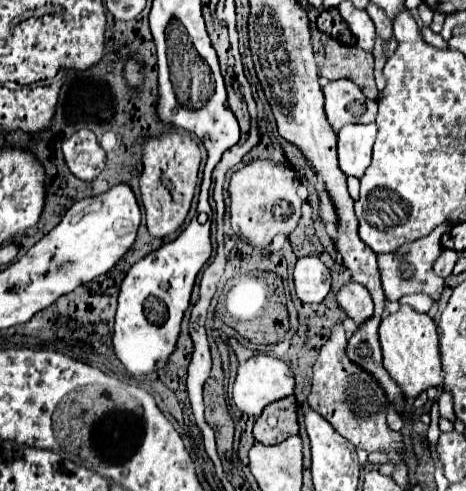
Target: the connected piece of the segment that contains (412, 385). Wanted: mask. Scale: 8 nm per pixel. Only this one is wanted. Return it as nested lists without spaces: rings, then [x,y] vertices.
[[[402,305],[396,313],[386,315],[380,323],[380,345],[384,355],[384,369],[402,389],[402,393],[414,399],[418,393],[430,387],[444,385],[444,373],[440,363],[440,341],[432,317],[414,311],[410,305]]]

